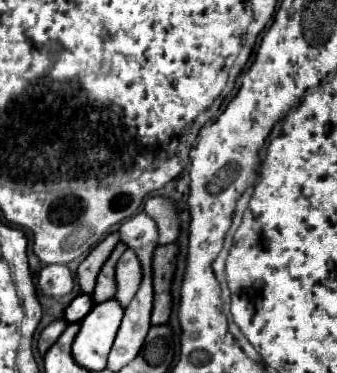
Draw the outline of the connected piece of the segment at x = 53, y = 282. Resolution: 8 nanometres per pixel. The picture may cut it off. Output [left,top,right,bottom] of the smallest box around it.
[38,265,74,297]

